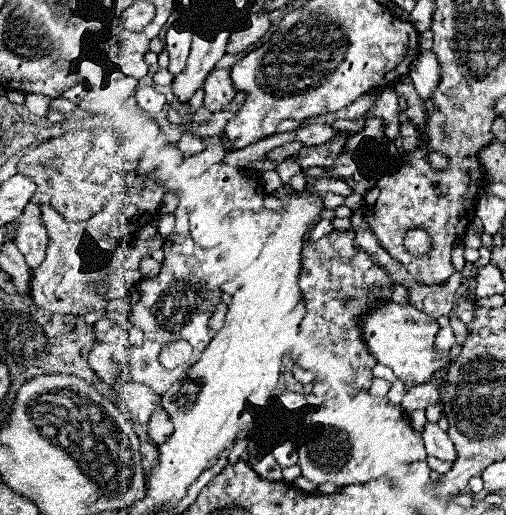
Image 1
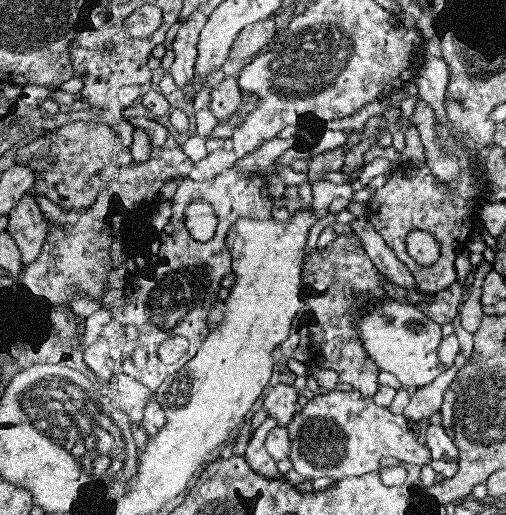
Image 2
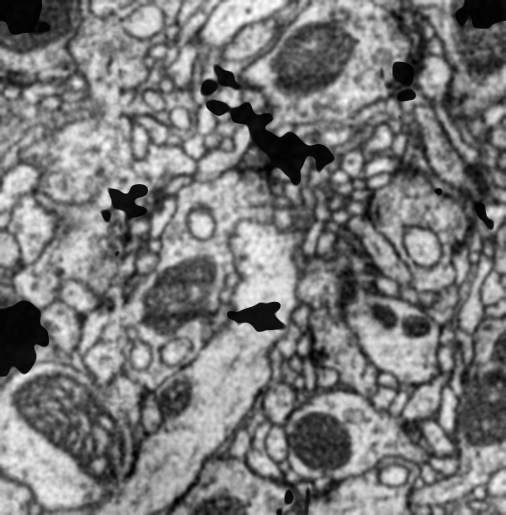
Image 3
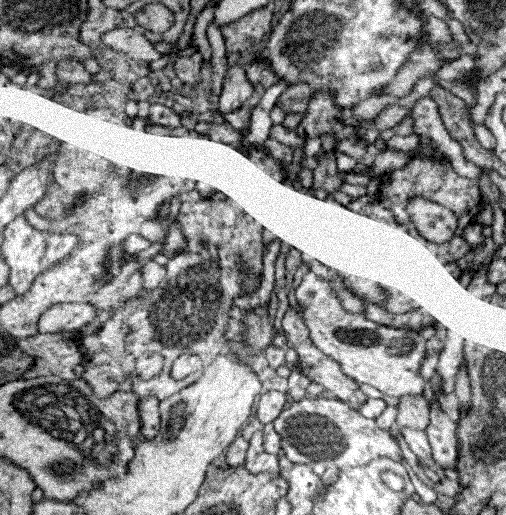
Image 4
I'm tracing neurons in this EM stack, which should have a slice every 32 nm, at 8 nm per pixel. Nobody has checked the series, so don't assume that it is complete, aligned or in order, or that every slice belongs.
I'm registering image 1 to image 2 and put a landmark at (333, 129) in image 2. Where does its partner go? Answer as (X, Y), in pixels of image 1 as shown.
(328, 123)

